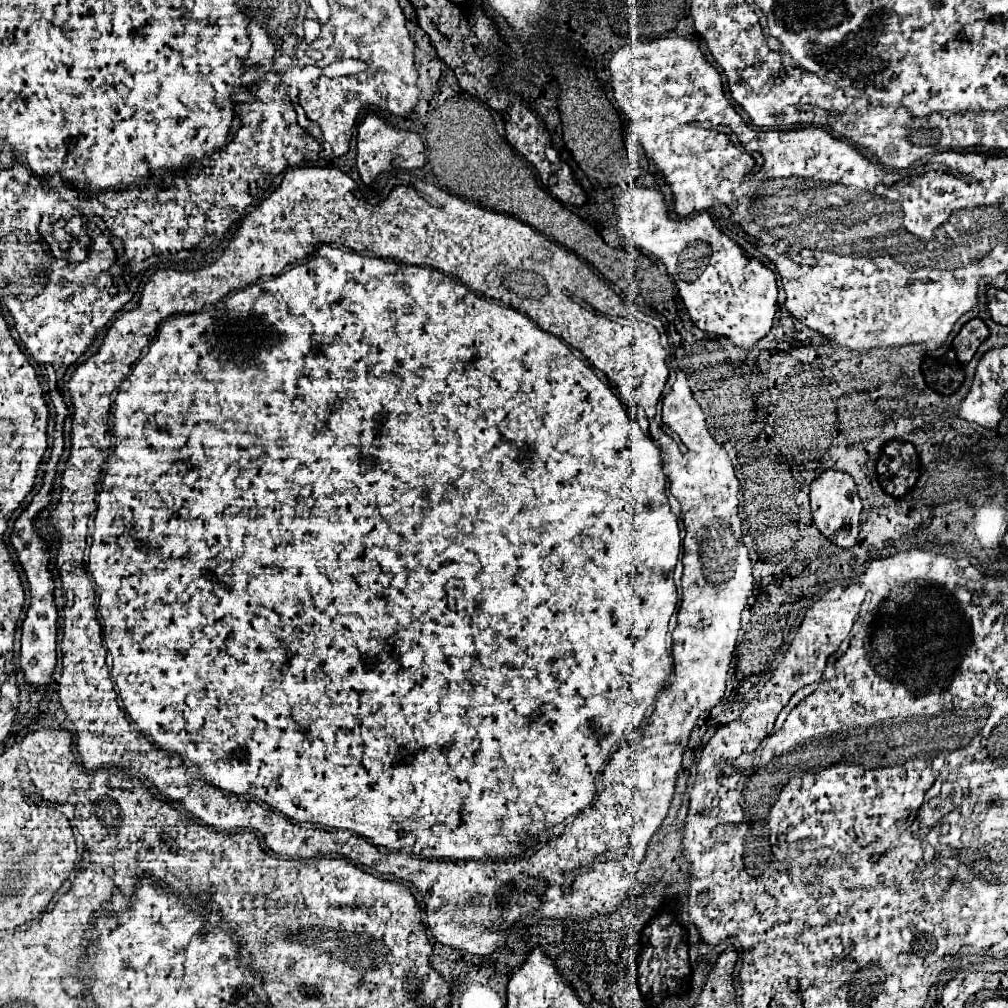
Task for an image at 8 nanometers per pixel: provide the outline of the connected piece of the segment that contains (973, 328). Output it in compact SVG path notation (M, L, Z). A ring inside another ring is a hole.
M973 318L969 320L961 332L955 336L953 340L953 348L957 352L957 358L961 364L969 364L973 354L977 352L977 348L981 346L981 342L989 336L989 328L985 326L983 320L979 318Z

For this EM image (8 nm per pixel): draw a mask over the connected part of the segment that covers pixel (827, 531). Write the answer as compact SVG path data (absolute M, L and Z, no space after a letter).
M825 470L811 484L811 516L815 526L823 536L827 536L839 548L853 548L859 534L859 516L861 516L861 500L857 496L857 486L853 478L845 472Z

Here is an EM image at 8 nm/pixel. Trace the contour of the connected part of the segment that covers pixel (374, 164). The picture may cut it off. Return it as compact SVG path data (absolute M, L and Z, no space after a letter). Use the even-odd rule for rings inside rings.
M367 114L357 130L356 166L361 180L371 186L381 172L387 172L389 166L396 169L419 169L425 164L425 144L421 136L413 130L401 130L387 124L379 114Z

